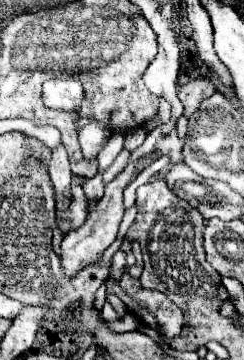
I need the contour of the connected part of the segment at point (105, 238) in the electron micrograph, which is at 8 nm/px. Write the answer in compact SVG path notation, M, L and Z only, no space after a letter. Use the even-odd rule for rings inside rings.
M150 152L150 154L146 154L144 158L130 162L112 182L106 184L106 190L104 190L104 196L102 196L98 208L92 210L92 212L88 212L88 218L86 218L86 222L82 224L82 228L78 228L78 230L66 234L66 238L64 238L62 244L60 244L60 258L62 258L62 266L64 266L64 274L66 274L66 276L74 276L74 274L82 268L82 264L90 264L90 262L98 260L98 258L102 256L102 252L114 242L114 238L116 238L116 234L118 234L118 224L120 224L120 220L122 220L122 216L124 216L122 192L124 192L124 188L132 182L134 174L138 172L138 166L142 166L144 160L154 160L154 158L156 158L156 152Z

